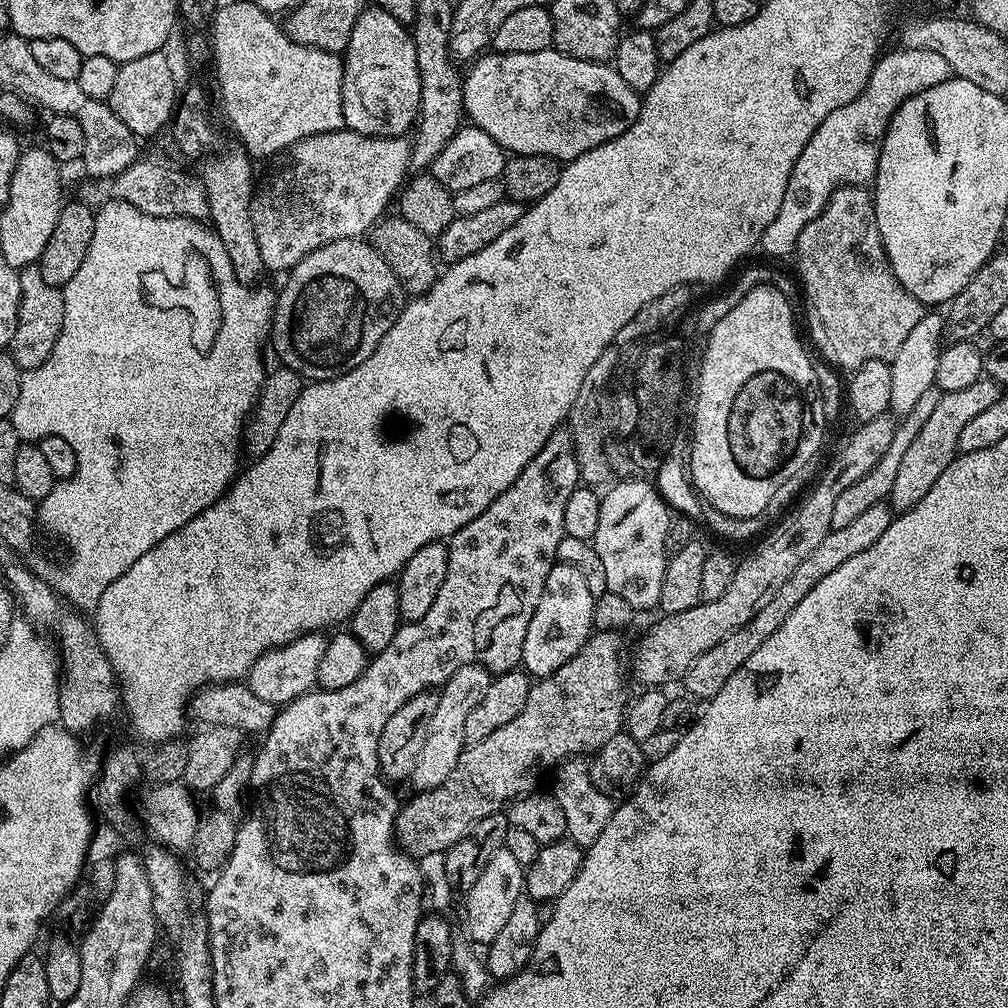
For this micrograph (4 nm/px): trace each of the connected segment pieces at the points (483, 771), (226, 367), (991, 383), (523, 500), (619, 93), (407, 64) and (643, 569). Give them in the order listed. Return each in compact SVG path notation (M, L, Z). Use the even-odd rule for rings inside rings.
M597 631L595 634L589 636L588 641L578 650L578 654L574 654L574 658L570 658L554 674L539 677L539 679L529 687L528 693L526 694L526 706L522 706L522 714L516 715L511 722L506 722L506 726L498 726L498 730L494 730L494 734L489 734L486 738L482 738L482 742L474 742L465 747L464 753L461 754L458 758L458 762L454 766L454 770L450 770L450 778L446 778L446 782L442 782L436 788L417 791L415 794L412 794L416 796L410 797L408 801L405 799L400 805L399 814L396 816L394 839L397 845L413 858L421 858L434 851L442 851L445 853L462 838L469 836L473 826L478 822L482 822L482 818L490 818L495 812L504 812L506 806L511 804L517 796L527 796L529 792L537 791L539 784L536 783L540 780L540 771L542 771L543 768L549 768L549 770L555 769L557 765L569 759L573 754L584 754L580 752L595 754L599 752L600 747L605 744L614 733L621 731L626 709L630 703L630 696L624 693L624 668L626 672L626 660L625 657L624 660L620 657L624 652L623 646L620 645L620 639L622 639L622 636L619 632Z
M109 200L95 209L94 238L90 238L90 250L86 250L86 258L82 258L82 266L74 273L74 278L64 285L64 313L62 314L62 330L58 334L58 342L54 342L54 350L50 350L50 358L42 362L42 366L27 369L21 375L18 398L12 407L11 421L17 426L25 426L37 434L59 433L70 442L77 455L77 468L72 476L57 479L55 486L38 504L38 524L41 529L53 532L68 547L68 561L65 564L39 565L40 577L57 592L65 601L73 604L73 609L81 613L91 613L98 606L98 598L102 598L102 590L114 582L114 578L122 578L146 550L154 550L162 538L174 534L190 518L202 514L217 498L228 491L228 485L237 475L236 459L242 456L242 437L244 425L248 423L256 400L260 397L260 388L264 385L266 367L264 368L264 352L266 341L272 327L274 311L274 292L261 286L249 286L238 282L234 274L234 266L230 266L230 258L207 223L191 220L185 216L155 216L146 214L134 206L121 200Z
M982 378L974 382L974 386L966 386L966 390L954 390L943 393L940 401L932 408L932 413L920 424L916 437L904 448L900 461L896 464L896 473L892 476L892 489L886 496L887 503L891 504L893 513L909 512L922 498L926 498L930 486L938 482L942 470L950 466L950 462L958 455L958 440L962 434L962 428L966 422L970 422L986 406L994 406L998 402L1002 385L997 380Z
M566 426L555 428L548 441L534 454L534 458L524 467L522 474L518 474L509 488L494 502L490 502L491 508L496 508L496 516L524 516L528 520L528 540L540 540L540 532L548 532L548 536L556 536L558 542L562 542L564 523L562 517L566 515L566 498L574 494L574 490L581 483L578 460L574 454L574 438Z
M555 47L538 50L538 54L506 54L492 50L481 55L469 68L472 69L462 80L464 115L475 127L486 130L508 154L553 156L555 160L567 162L586 154L586 150L594 146L618 138L640 113L641 93L626 86L622 74L618 74L611 63L579 60L556 51Z
M369 6L350 30L348 48L342 53L342 114L344 128L363 136L404 136L420 115L420 75L418 54L414 50L411 31L385 8Z
M627 478L621 480L621 484L613 483L607 489L609 492L603 493L598 530L590 543L596 547L598 558L602 558L608 591L630 602L632 609L640 613L647 608L655 609L660 602L662 574L666 574L669 558L666 536L670 509L657 492L655 483Z

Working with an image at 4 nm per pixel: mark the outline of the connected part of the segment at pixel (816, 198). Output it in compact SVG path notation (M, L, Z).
M897 47L897 52L885 51L877 60L870 74L870 82L866 82L866 90L854 98L854 102L846 102L846 106L838 106L834 114L814 130L810 142L798 154L798 162L794 162L794 170L790 174L790 182L786 182L786 194L782 198L782 206L778 206L778 214L774 214L774 222L766 226L759 247L764 248L768 256L791 257L796 250L798 234L828 205L828 199L834 190L846 184L868 186L876 179L876 167L880 157L880 144L892 121L892 116L911 96L917 96L941 82L950 80L952 67L942 54L934 50L918 50L917 48Z

